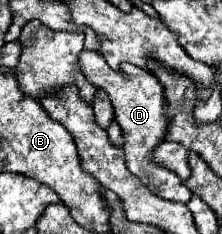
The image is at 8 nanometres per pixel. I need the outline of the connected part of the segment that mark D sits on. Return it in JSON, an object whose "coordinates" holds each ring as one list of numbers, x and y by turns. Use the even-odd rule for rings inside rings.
{"coordinates":[[83,49,83,53,79,55,79,63,83,69,83,75,87,77,87,81,91,85,95,85,97,89,107,91,111,105,113,105,113,113,115,113,115,121,119,123,121,131,123,131,123,149,125,149,125,157,127,157,127,167,129,171,141,179,141,183,155,195,167,199,167,201,179,201,179,203,187,203,191,199,191,191,183,185,183,181,169,169,159,167,155,163,151,163,151,151,155,149,155,145,159,145,165,139,165,131,167,131,167,105,163,103,163,87,161,83,145,69,139,69,135,65,121,65,121,69,109,69,109,65,103,61,103,57,97,51,87,51]]}

